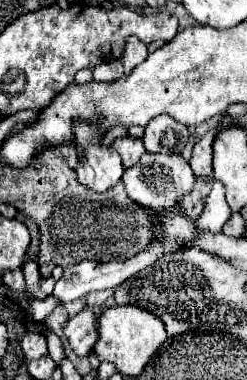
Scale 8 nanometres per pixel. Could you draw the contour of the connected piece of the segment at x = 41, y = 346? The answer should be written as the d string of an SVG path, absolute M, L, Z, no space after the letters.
M25 336L21 346L23 346L23 352L27 358L41 358L41 356L49 354L45 336Z

